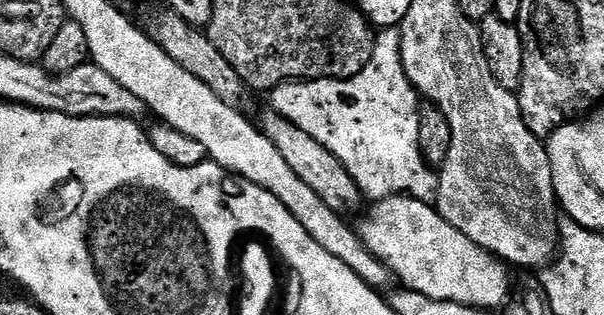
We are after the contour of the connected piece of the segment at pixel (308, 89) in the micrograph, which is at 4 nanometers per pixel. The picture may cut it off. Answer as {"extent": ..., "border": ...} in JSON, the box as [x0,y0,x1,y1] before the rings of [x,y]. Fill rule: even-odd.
{"extent":[270,27,438,201],"border":[[[399,27],[386,28],[376,32],[376,45],[370,62],[356,76],[348,80],[305,80],[285,82],[273,88],[270,93],[271,111],[284,116],[300,128],[314,142],[326,146],[344,169],[351,174],[354,182],[369,201],[385,200],[388,196],[415,196],[427,201],[438,187],[438,176],[425,164],[418,146],[418,118],[421,97],[416,87],[406,78],[400,53]]]}

